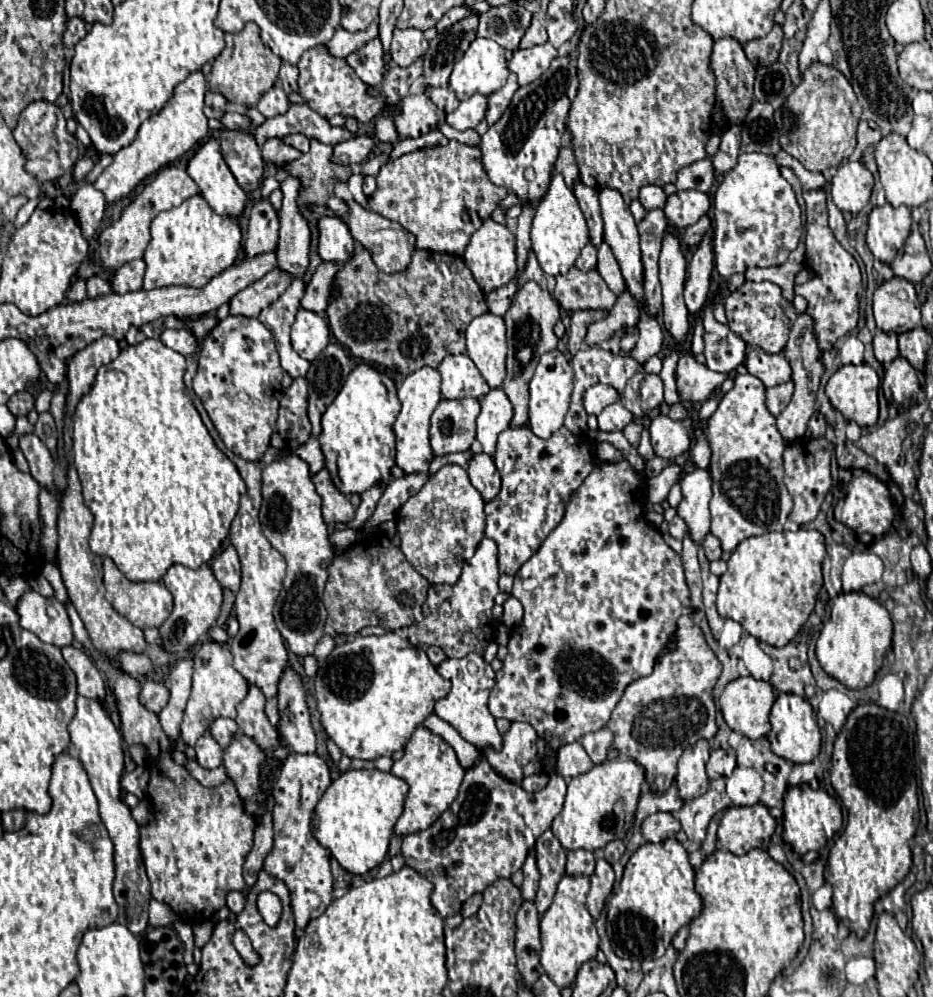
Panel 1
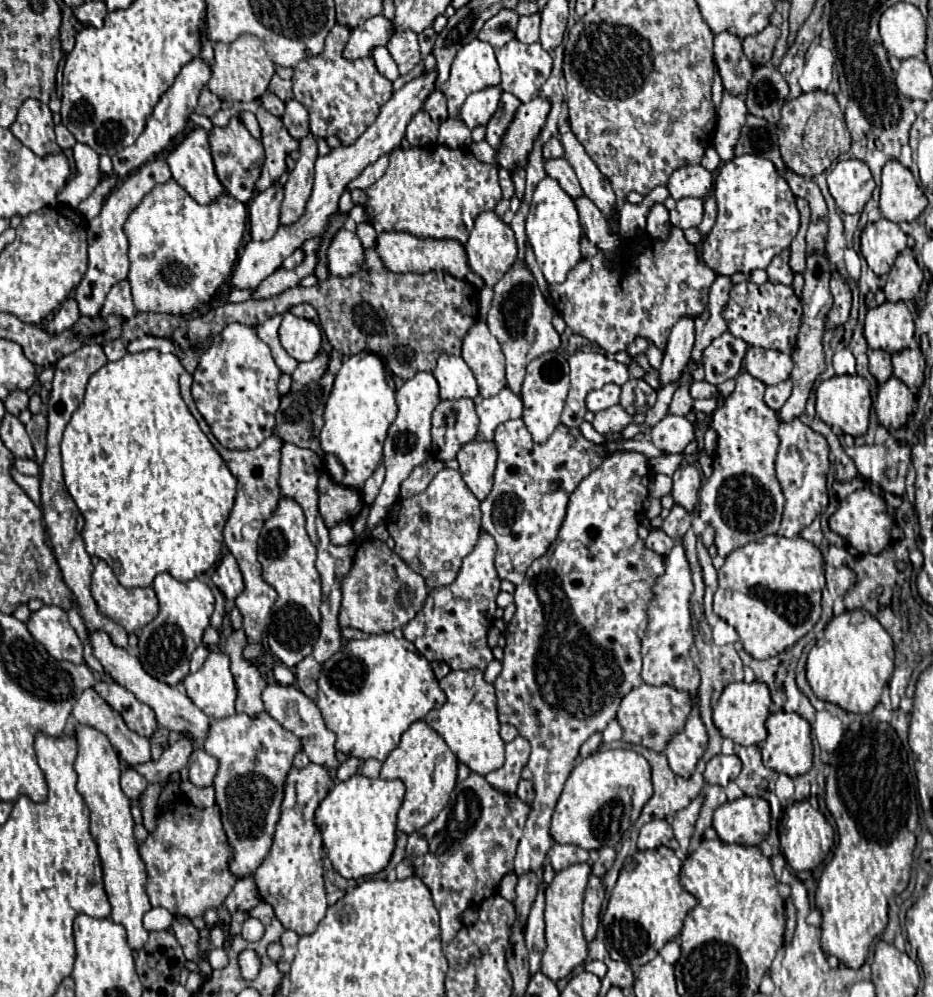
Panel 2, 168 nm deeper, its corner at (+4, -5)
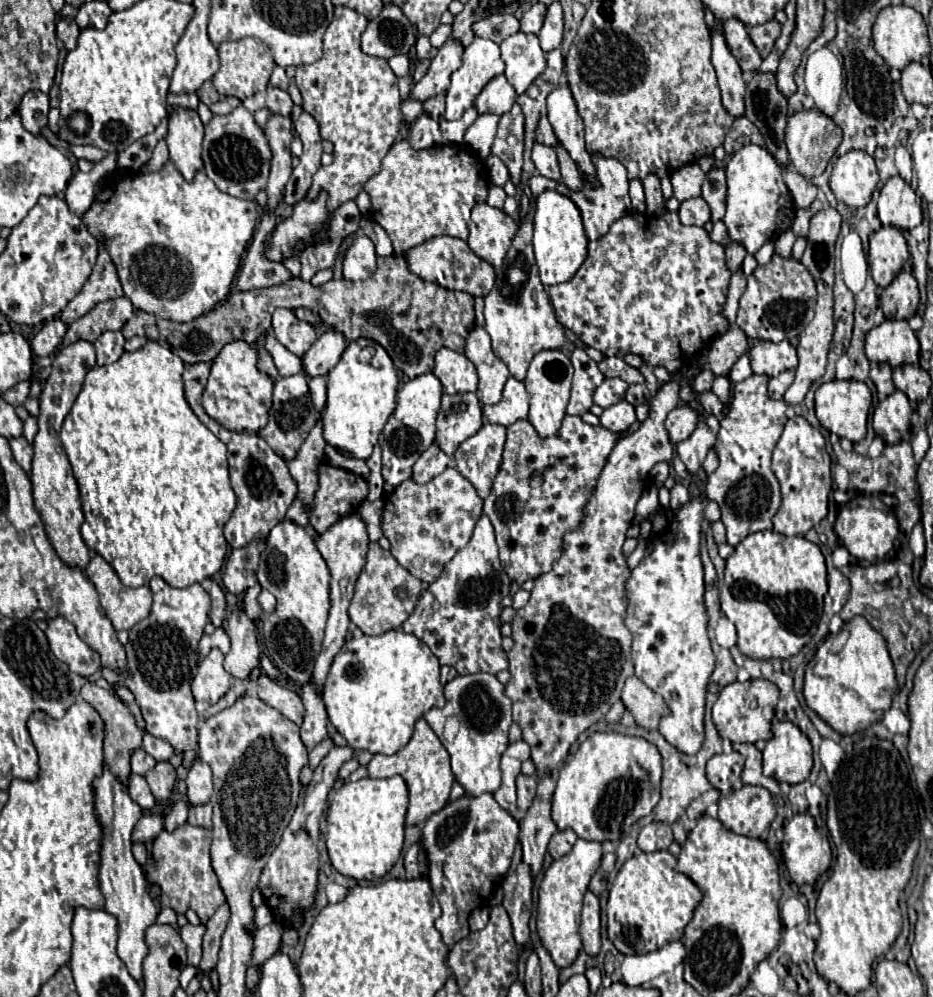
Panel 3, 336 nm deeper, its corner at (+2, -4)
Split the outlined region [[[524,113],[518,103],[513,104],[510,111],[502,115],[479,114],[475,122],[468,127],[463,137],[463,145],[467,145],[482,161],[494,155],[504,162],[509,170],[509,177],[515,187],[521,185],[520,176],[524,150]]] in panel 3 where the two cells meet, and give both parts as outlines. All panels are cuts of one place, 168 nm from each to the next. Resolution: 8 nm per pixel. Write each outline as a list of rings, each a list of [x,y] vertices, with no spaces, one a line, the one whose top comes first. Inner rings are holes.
[[[518,103],[510,111],[502,114],[497,126],[497,134],[491,155],[497,156],[509,170],[509,177],[515,187],[521,185],[520,176],[524,150],[524,113]]]
[[[479,114],[464,134],[463,145],[467,145],[482,161],[491,155],[500,117],[496,114]]]

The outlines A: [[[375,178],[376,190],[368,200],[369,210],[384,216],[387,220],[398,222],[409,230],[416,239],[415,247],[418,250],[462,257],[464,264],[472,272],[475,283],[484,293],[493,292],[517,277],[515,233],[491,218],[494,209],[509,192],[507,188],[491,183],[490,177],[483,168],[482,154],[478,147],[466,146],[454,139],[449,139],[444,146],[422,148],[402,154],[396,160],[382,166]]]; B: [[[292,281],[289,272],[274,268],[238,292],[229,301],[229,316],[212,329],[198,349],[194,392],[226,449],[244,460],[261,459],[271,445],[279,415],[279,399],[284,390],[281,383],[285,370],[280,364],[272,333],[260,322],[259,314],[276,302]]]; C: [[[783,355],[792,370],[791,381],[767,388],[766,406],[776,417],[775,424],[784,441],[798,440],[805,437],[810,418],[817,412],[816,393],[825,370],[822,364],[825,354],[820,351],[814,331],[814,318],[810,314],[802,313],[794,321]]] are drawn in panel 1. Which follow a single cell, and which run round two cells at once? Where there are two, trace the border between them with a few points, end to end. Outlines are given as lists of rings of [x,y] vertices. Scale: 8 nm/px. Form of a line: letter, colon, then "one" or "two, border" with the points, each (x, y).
A: two, border (490, 217), (471, 234), (461, 256)
B: two, border (229, 314), (240, 314), (258, 318)
C: two, border (791, 381), (794, 387), (791, 397), (776, 417)

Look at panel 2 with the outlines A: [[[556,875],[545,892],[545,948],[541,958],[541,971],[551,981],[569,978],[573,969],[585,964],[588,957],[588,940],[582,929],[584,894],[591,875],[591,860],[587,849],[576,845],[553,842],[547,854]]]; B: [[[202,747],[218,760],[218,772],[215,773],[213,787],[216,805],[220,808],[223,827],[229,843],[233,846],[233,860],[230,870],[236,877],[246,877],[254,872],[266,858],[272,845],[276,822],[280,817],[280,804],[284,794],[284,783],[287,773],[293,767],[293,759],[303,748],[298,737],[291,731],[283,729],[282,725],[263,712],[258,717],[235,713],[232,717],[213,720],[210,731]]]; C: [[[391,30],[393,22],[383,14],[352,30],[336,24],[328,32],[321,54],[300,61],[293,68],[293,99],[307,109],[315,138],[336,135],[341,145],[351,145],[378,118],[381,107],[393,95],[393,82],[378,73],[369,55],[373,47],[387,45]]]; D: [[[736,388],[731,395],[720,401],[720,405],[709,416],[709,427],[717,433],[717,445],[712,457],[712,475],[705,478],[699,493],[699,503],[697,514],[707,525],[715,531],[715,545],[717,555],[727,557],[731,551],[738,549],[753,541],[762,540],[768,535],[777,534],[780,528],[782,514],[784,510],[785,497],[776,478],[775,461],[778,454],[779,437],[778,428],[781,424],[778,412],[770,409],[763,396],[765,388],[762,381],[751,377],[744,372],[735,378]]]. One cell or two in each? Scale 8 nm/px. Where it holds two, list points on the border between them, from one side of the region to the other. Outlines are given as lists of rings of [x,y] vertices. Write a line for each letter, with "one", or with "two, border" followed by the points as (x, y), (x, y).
A: two, border (590, 864), (571, 864), (557, 872)
B: one
C: two, border (351, 30), (343, 47), (342, 55), (350, 60), (363, 57), (368, 58)
D: one

